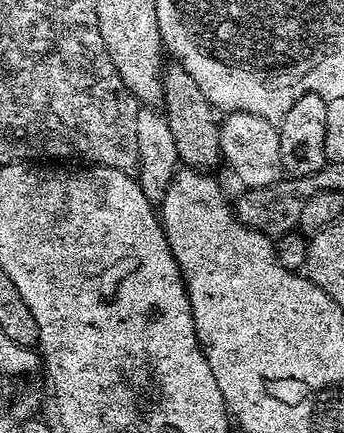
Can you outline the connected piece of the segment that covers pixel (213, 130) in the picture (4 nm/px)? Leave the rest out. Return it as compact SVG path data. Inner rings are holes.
M174 60L168 61L163 68L163 100L161 110L166 117L169 128L173 132L173 140L177 144L179 161L184 167L203 172L211 168L207 166L220 165L223 152L219 143L219 127L221 122L217 117L217 111L212 106L211 101L205 96L205 92L201 92L201 88L197 88L197 80L193 80L193 76L189 76L189 72L185 72L183 65Z

